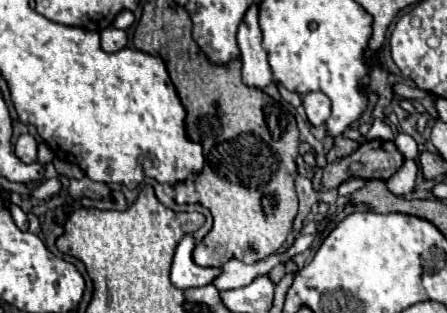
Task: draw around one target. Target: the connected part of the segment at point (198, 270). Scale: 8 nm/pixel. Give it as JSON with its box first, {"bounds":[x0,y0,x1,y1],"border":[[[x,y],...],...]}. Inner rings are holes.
{"bounds":[170,235,222,289],"border":[[[184,235],[184,239],[176,247],[170,277],[178,289],[210,285],[222,273],[220,267],[200,267],[192,261],[192,249],[196,244],[197,242],[192,235]]]}

